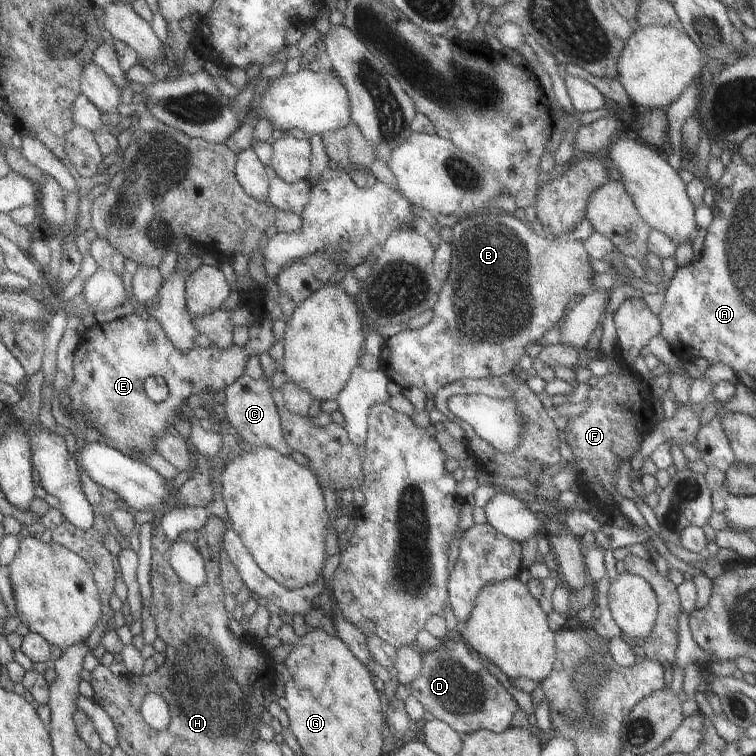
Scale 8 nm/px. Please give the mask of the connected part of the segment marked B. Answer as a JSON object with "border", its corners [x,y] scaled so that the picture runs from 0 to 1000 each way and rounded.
{"border":[[[632,280],[624,286],[616,286],[608,290],[598,302],[598,315],[594,320],[597,325],[597,351],[590,370],[583,377],[583,385],[579,388],[578,398],[574,401],[574,417],[569,426],[553,437],[534,437],[509,450],[505,466],[501,470],[503,488],[505,488],[515,503],[520,503],[532,515],[540,515],[550,511],[563,521],[575,521],[586,511],[598,508],[604,503],[631,501],[635,499],[657,499],[671,496],[679,488],[685,485],[688,474],[696,468],[696,456],[706,454],[712,447],[717,447],[722,439],[735,431],[741,423],[746,409],[759,392],[765,389],[775,390],[782,385],[780,369],[791,362],[778,349],[775,340],[779,337],[770,319],[762,316],[757,308],[743,311],[713,310],[702,306],[687,290],[671,280]]]}

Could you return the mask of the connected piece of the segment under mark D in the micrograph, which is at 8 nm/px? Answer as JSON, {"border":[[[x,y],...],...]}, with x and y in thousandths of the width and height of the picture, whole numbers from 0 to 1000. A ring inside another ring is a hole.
{"border":[[[606,840],[594,841],[578,857],[558,865],[560,882],[544,902],[544,919],[549,921],[577,951],[587,954],[611,974],[643,964],[655,970],[667,968],[687,938],[675,913],[661,903],[638,878],[638,869]],[[594,843],[601,848],[593,857]]]}

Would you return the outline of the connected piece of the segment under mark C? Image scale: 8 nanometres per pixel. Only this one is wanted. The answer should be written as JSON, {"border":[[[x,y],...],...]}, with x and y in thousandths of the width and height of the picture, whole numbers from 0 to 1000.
{"border":[[[320,496],[296,516],[299,548],[296,553],[304,558],[307,566],[317,573],[327,587],[353,590],[369,599],[385,603],[386,594],[378,587],[373,567],[372,553],[368,548],[356,508],[348,501],[335,501]]]}

